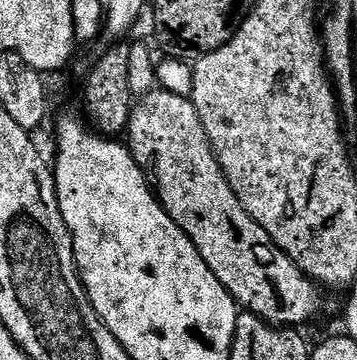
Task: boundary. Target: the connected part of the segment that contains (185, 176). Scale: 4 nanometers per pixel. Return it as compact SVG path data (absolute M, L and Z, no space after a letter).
M163 88L154 89L150 94L144 95L130 114L128 145L131 156L136 160L136 164L143 172L146 173L147 179L152 183L154 193L158 195L158 201L162 203L162 206L168 212L168 216L172 216L172 220L192 240L192 244L196 244L200 256L204 256L204 264L208 264L208 268L212 268L212 276L216 276L216 280L220 280L220 284L224 284L224 288L234 297L234 301L238 303L243 311L255 314L256 317L263 318L265 322L269 322L271 326L277 326L279 328L302 328L305 322L312 321L321 312L321 292L323 293L323 291L311 279L307 278L304 271L272 241L268 236L268 232L264 232L264 228L260 228L260 224L256 224L256 220L252 220L252 216L248 216L248 212L244 212L244 208L240 204L236 192L232 192L232 188L228 184L228 180L216 160L214 149L208 140L208 132L204 132L204 124L200 124L200 112L196 112L194 103L189 97L176 95L175 92L170 92Z

